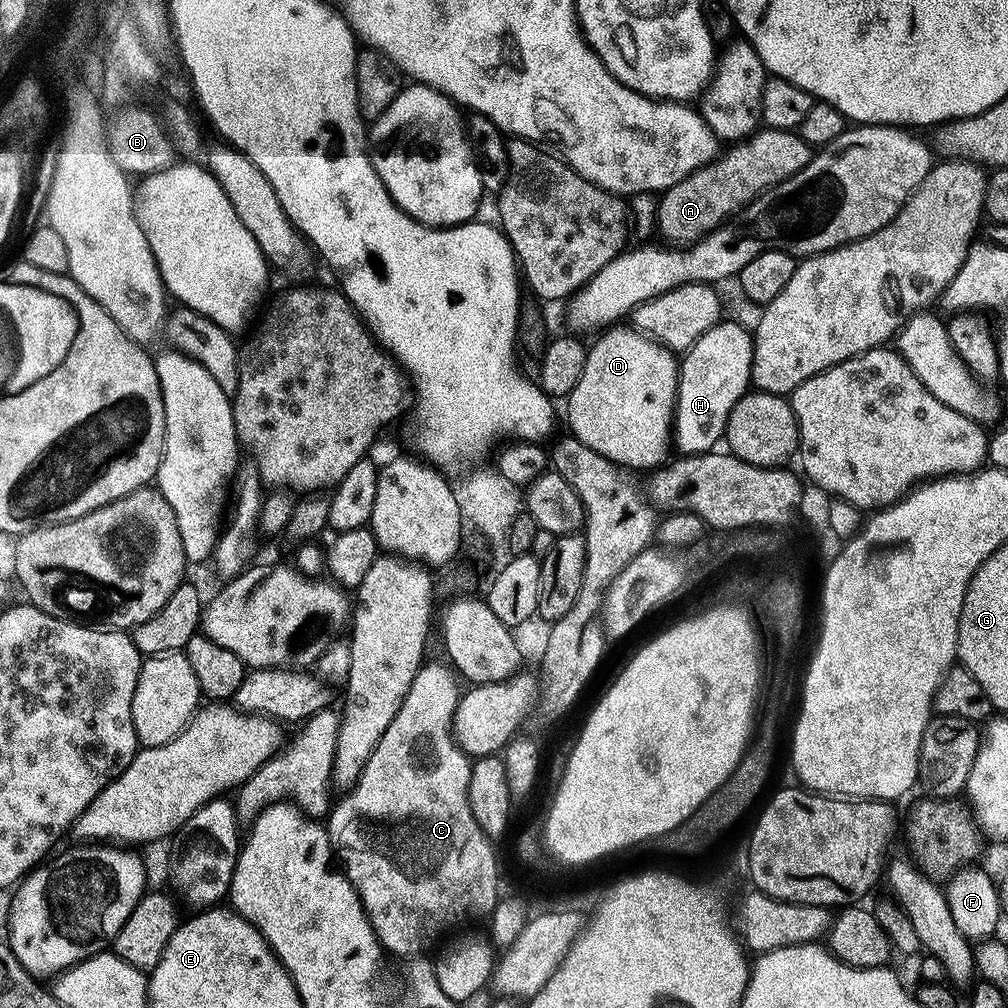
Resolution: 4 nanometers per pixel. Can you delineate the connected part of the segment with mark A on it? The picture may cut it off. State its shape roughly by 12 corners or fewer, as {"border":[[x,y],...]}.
{"border":[[767,126],[659,197],[669,245],[703,240],[814,155]]}

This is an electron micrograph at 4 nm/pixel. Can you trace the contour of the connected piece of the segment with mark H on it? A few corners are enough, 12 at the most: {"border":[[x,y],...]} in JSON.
{"border":[[715,324],[679,361],[674,448],[721,443],[752,384],[752,337]]}

